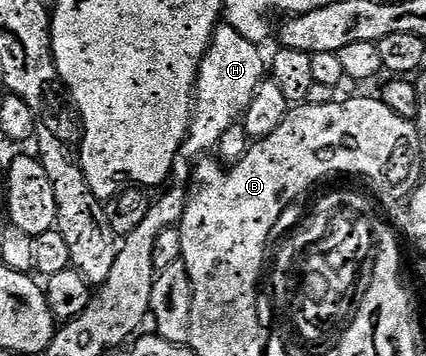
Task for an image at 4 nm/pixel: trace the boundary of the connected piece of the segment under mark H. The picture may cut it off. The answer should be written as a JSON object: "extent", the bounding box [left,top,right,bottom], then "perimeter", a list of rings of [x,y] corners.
{"extent":[170,24,266,183],"perimeter":[[[222,24],[215,30],[210,48],[206,50],[198,69],[190,127],[170,169],[173,183],[187,183],[193,175],[194,163],[201,161],[209,151],[217,149],[224,132],[244,116],[266,76],[266,58],[264,62],[259,50],[257,43],[240,36],[231,26]]]}

